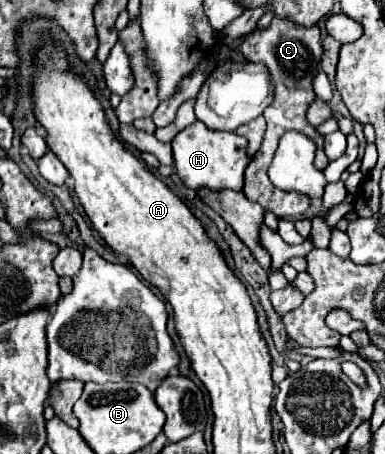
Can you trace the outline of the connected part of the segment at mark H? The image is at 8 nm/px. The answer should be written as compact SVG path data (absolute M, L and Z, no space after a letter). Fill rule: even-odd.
M195 121L193 125L189 125L181 133L177 133L175 139L171 141L171 145L173 145L175 173L185 183L185 187L189 187L193 191L199 191L199 189L241 191L243 189L245 169L253 159L247 153L245 137L239 137L235 131L215 133L213 129L207 129L207 125L203 125L201 121Z

